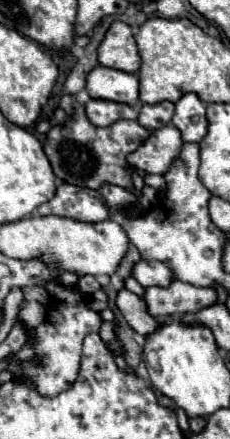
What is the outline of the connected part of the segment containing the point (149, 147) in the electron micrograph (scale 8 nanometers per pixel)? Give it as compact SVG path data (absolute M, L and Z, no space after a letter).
M165 125L153 131L153 135L141 145L141 149L129 155L129 163L137 169L143 169L145 173L165 175L173 161L181 155L181 149L181 131L175 125Z

